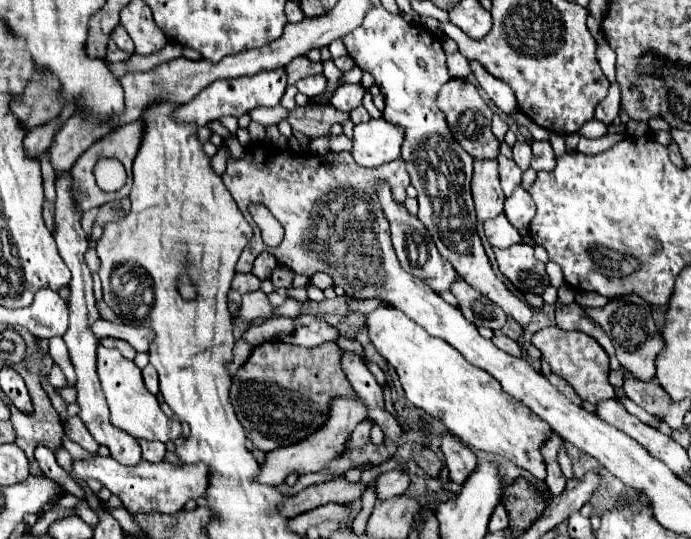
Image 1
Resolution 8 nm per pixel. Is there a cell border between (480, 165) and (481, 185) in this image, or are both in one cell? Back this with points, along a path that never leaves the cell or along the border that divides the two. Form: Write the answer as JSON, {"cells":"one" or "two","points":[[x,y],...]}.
{"cells":"one","points":[[479,175]]}

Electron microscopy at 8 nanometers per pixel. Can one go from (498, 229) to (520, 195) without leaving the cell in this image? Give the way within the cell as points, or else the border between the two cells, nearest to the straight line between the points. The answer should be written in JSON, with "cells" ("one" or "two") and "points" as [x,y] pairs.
{"cells":"two","points":[[504,213],[507,217],[507,220],[509,220],[509,222],[523,236]]}

